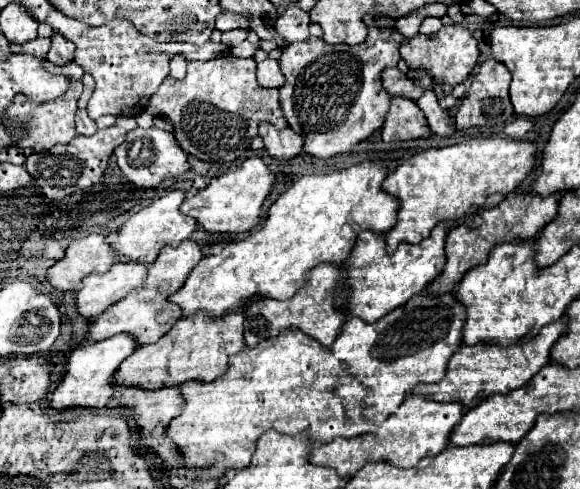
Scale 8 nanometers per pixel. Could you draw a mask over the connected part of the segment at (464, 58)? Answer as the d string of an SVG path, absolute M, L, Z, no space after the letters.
M448 24L448 26L442 26L432 36L416 34L412 38L404 40L400 44L400 54L410 68L426 68L434 76L434 82L446 84L444 92L448 94L448 92L452 92L452 88L456 84L464 82L472 74L474 66L478 64L478 42L464 26Z

